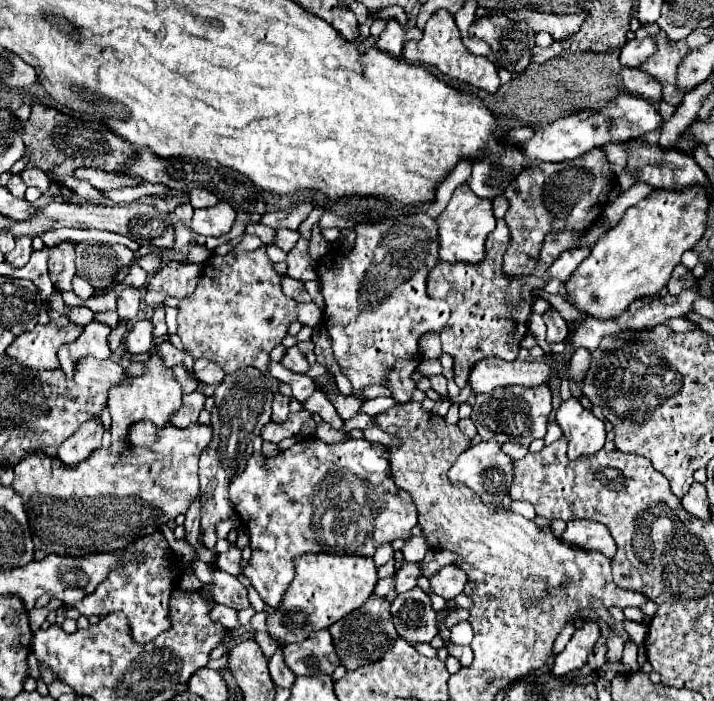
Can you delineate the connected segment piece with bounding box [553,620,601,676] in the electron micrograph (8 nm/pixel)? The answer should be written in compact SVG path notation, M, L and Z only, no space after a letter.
M585 620L581 628L575 630L575 634L571 636L569 644L565 646L565 650L561 654L555 656L555 666L553 666L553 674L555 676L563 676L571 670L581 668L587 662L589 652L593 650L597 638L599 638L599 626L593 620Z

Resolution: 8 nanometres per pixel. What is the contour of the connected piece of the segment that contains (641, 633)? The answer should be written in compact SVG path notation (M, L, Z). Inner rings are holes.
M625 620L625 630L627 630L627 634L631 636L631 640L633 640L637 646L643 646L645 636L647 636L647 626L645 626L645 624L635 624L635 622Z

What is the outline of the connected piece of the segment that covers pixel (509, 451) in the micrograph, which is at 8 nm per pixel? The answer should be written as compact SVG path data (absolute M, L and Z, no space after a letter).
M514 442L503 443L501 449L514 460L520 460L528 453L528 448Z

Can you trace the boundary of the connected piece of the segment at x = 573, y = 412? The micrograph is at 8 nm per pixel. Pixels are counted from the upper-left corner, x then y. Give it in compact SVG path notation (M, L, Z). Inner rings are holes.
M565 400L557 414L557 424L563 428L563 434L569 444L569 458L575 460L585 454L595 454L605 444L605 428L599 418L593 416L591 410L585 410L579 400Z

